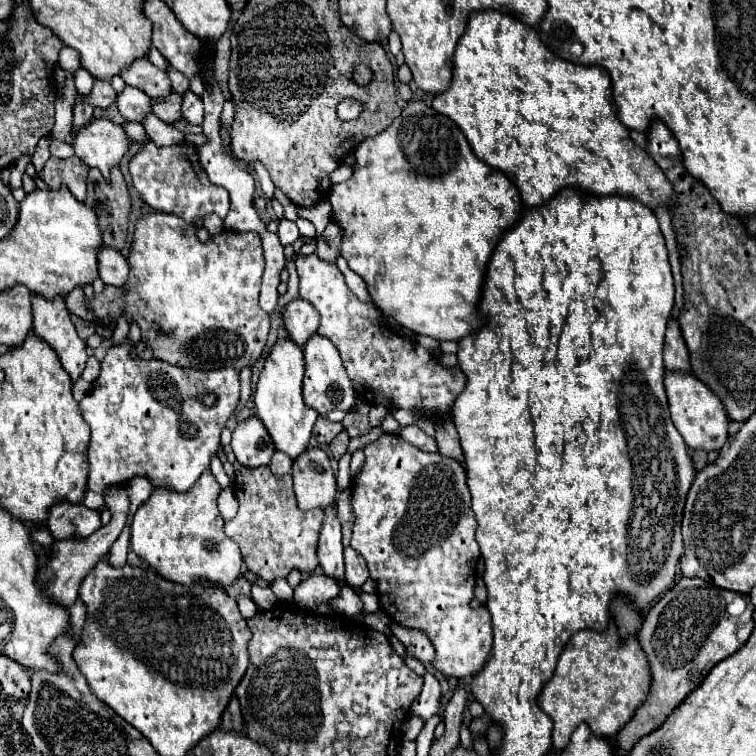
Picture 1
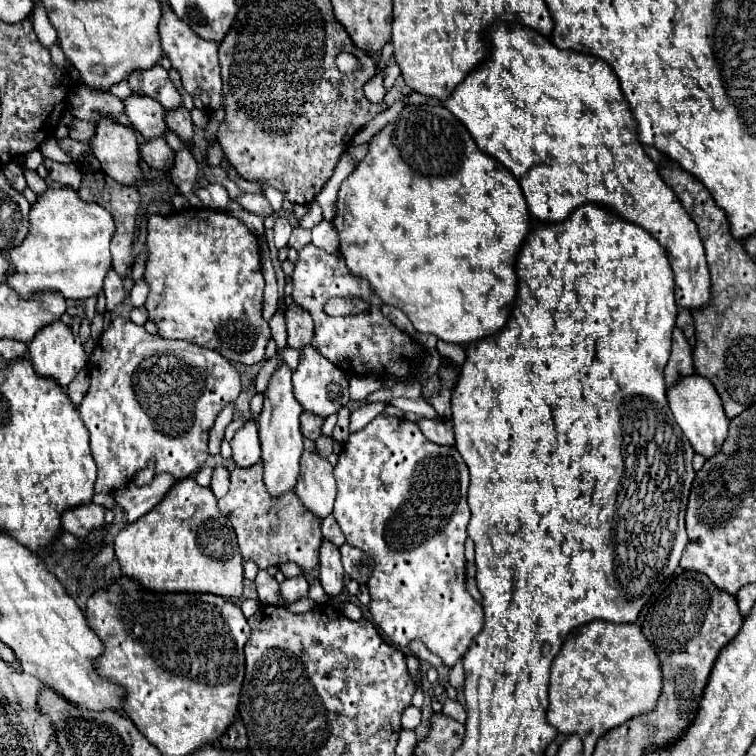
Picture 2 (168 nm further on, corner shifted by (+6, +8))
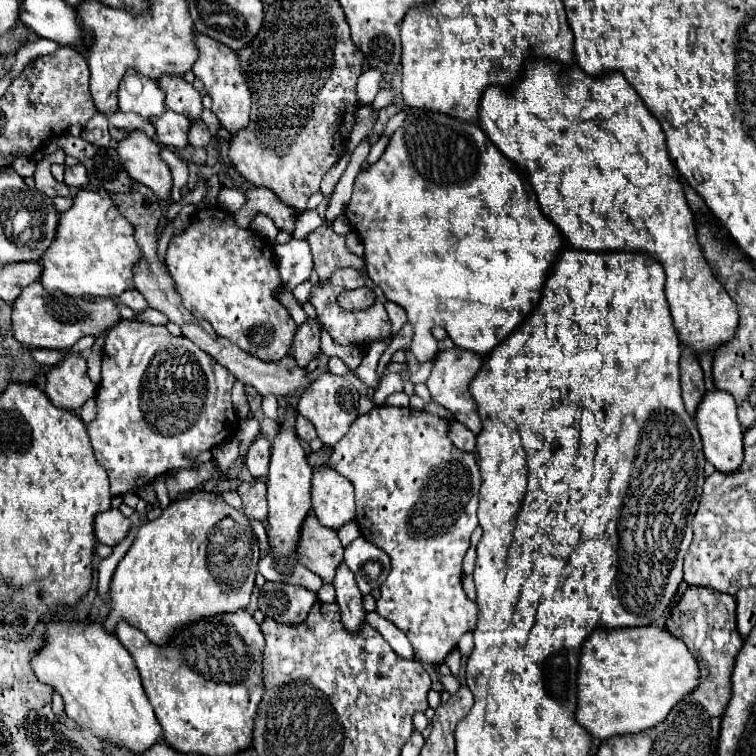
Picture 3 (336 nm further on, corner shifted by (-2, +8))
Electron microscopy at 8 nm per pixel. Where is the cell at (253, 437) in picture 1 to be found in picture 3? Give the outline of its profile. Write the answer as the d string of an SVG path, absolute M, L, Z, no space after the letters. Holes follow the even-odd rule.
M258 436L248 452L246 452L246 466L254 478L264 478L268 472L268 460L270 460L270 442L266 436Z

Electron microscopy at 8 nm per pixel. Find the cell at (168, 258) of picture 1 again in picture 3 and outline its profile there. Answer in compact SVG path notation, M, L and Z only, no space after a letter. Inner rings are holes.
M206 206L198 210L196 220L182 234L176 234L170 240L170 248L166 254L166 268L174 280L174 288L182 298L182 304L192 312L194 318L210 322L218 336L228 338L238 348L264 362L280 362L288 354L298 326L290 318L288 310L280 306L276 300L282 282L278 280L278 268L274 262L272 244L262 240L250 228L240 228L230 212L218 206Z

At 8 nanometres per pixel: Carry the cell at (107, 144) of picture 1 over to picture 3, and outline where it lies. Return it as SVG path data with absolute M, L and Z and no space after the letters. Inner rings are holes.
M130 132L118 140L116 152L132 180L148 186L158 198L168 198L172 188L170 170L158 156L158 146L146 134Z

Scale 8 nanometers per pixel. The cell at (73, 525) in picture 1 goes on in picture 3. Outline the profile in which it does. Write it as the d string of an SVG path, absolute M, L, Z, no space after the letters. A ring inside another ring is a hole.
M118 508L100 512L100 514L96 514L96 520L94 520L96 540L100 544L108 544L108 546L116 546L118 542L122 542L130 528L132 528L130 520L126 516L122 516Z

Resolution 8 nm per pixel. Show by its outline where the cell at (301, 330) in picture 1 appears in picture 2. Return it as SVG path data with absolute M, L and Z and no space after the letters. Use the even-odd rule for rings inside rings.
M290 304L286 308L286 326L288 326L288 346L300 350L302 346L308 346L314 336L314 324L310 320L310 314L300 308L298 304Z

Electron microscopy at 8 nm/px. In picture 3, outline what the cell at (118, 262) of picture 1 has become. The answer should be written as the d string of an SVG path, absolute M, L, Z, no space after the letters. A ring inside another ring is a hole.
M126 290L126 292L122 292L120 294L120 302L126 304L126 306L130 306L134 312L142 312L144 308L148 308L146 300L142 298L142 294L138 290Z

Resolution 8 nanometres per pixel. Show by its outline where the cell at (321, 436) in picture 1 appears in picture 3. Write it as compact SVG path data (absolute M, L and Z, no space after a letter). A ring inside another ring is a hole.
M298 416L296 418L296 432L302 440L314 440L316 438L316 430L314 430L314 424L310 420L306 420L304 416Z

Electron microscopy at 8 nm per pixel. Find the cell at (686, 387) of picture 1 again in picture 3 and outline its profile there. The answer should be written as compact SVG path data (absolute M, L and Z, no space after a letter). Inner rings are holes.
M710 390L704 394L702 402L696 408L694 414L698 432L702 436L702 446L704 446L704 456L710 464L716 466L718 472L732 472L738 468L742 462L742 426L736 418L736 402L730 392L724 390Z

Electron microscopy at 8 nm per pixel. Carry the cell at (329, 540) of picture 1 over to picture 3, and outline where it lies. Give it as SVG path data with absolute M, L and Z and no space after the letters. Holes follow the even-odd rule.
M342 562L338 566L332 584L336 588L336 602L342 612L342 622L346 624L348 630L352 630L352 632L358 630L364 624L366 612L362 608L362 594L358 590L354 574L346 566L346 562Z

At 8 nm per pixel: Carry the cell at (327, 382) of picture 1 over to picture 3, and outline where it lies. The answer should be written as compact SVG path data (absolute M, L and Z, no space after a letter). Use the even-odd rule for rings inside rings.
M322 372L302 392L296 408L298 408L298 414L302 414L304 418L308 418L314 424L314 428L318 432L318 438L326 446L334 446L348 432L350 424L358 418L358 398L360 398L360 394L348 378L334 376L330 372Z

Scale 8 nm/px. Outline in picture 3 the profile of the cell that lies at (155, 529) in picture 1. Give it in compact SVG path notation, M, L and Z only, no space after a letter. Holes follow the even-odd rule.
M198 490L170 502L160 518L138 528L136 540L132 542L126 556L120 560L110 584L112 610L104 622L104 628L108 632L114 632L114 624L122 618L138 626L152 642L164 644L166 636L170 636L174 628L182 628L182 624L190 624L190 620L246 608L258 572L258 542L252 532L242 532L240 526L250 526L248 518L244 518L232 506L224 504L214 492ZM226 516L230 516L236 524L220 526Z

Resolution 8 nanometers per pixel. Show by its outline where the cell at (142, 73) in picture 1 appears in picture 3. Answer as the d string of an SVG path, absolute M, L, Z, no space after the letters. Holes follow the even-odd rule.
M162 76L156 80L158 86L162 88L162 92L166 94L164 104L166 108L180 112L184 116L188 116L190 120L198 120L200 112L202 112L202 98L200 94L194 90L192 84L188 84L184 78L180 76Z

